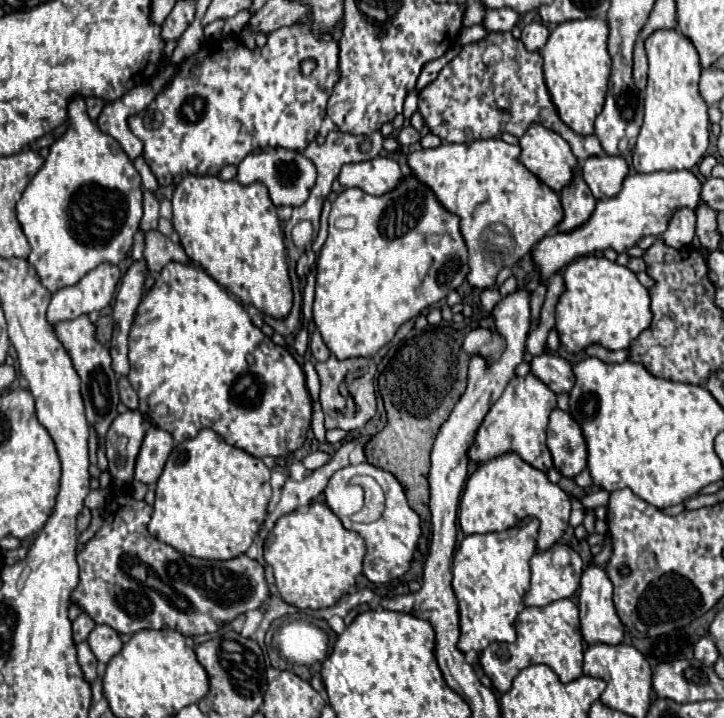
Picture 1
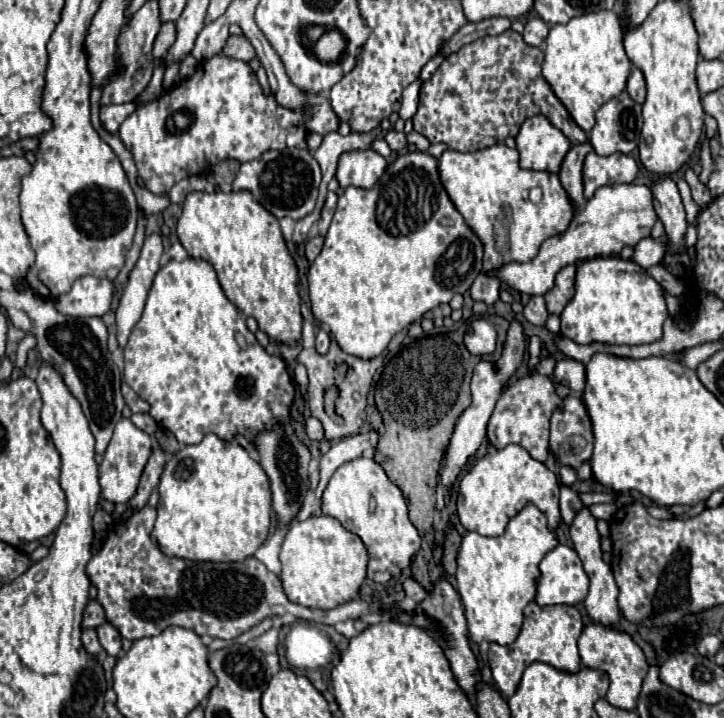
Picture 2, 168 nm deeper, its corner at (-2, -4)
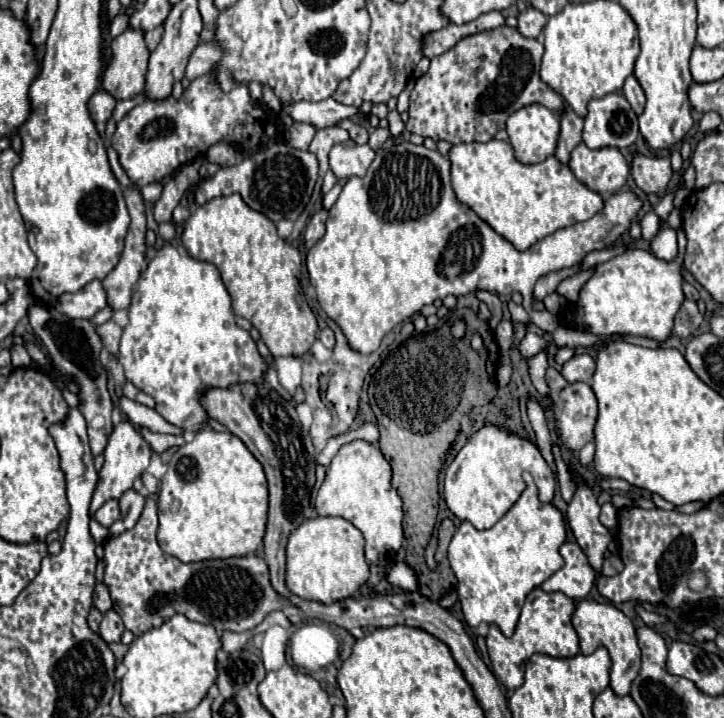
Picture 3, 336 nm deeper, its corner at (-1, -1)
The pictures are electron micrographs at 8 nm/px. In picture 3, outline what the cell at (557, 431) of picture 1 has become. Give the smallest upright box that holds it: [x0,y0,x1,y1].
[553,382,597,452]

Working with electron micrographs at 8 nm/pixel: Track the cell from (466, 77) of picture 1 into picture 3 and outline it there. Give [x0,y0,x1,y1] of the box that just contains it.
[407,26,563,144]

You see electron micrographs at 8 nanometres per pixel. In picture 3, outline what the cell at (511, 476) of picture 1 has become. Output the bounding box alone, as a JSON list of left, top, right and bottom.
[445,426,555,530]

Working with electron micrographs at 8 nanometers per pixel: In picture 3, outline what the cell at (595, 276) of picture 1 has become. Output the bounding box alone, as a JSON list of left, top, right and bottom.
[561,230,687,340]

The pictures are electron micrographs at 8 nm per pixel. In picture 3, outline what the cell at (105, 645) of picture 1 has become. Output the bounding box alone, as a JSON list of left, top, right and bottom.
[101,610,123,644]

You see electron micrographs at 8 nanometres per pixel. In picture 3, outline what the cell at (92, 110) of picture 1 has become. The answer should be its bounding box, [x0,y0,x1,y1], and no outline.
[103,28,149,100]

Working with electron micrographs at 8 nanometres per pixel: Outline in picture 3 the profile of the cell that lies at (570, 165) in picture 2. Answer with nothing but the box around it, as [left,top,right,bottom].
[555,106,583,166]

